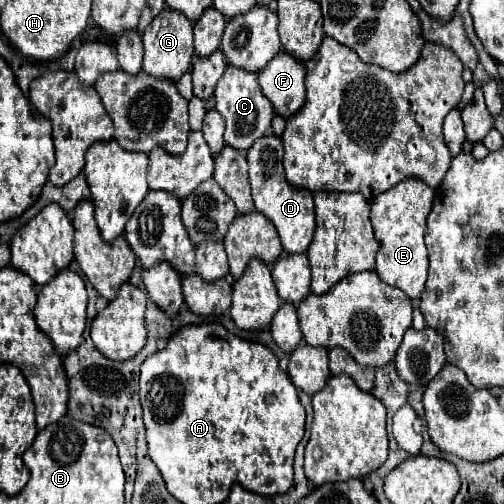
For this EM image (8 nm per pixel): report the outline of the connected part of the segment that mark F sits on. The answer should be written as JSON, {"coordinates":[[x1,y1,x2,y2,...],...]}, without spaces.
{"coordinates":[[280,52,278,56,274,56,264,70,258,72,258,82,260,88,264,92,264,96,274,104,274,110,278,114,282,114,284,118,288,118,290,114,298,112,306,100,306,92,304,92,304,64,298,62,298,58,294,58,288,52]]}

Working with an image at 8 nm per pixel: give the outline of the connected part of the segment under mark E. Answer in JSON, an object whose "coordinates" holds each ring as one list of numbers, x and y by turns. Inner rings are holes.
{"coordinates":[[420,178,400,180,390,192,380,194,372,200,372,226,374,234,380,242,380,250,376,256,376,272,390,286,400,288,410,298,420,298,424,290,424,282,428,276,428,254,424,246,426,218,432,210,434,190,422,182]]}

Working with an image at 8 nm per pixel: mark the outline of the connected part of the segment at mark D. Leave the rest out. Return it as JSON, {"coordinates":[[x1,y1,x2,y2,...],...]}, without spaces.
{"coordinates":[[264,134,254,142,254,146,246,152,248,158,248,174,250,174,250,184,252,184,252,196,256,210,262,212,266,218,272,220,276,226,282,248,288,254,296,252,306,252,312,236,314,236,314,202,312,202,312,192,306,188,292,186,286,176,284,176,284,164,282,164,282,140,274,134]]}

